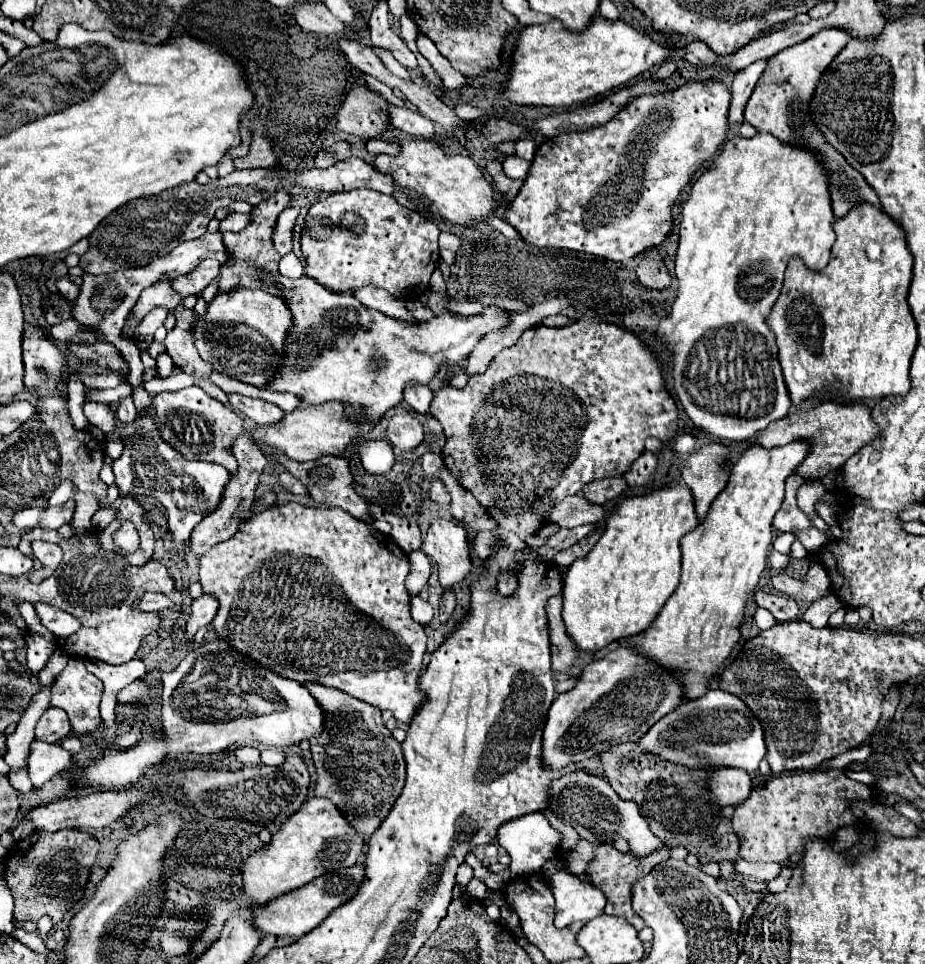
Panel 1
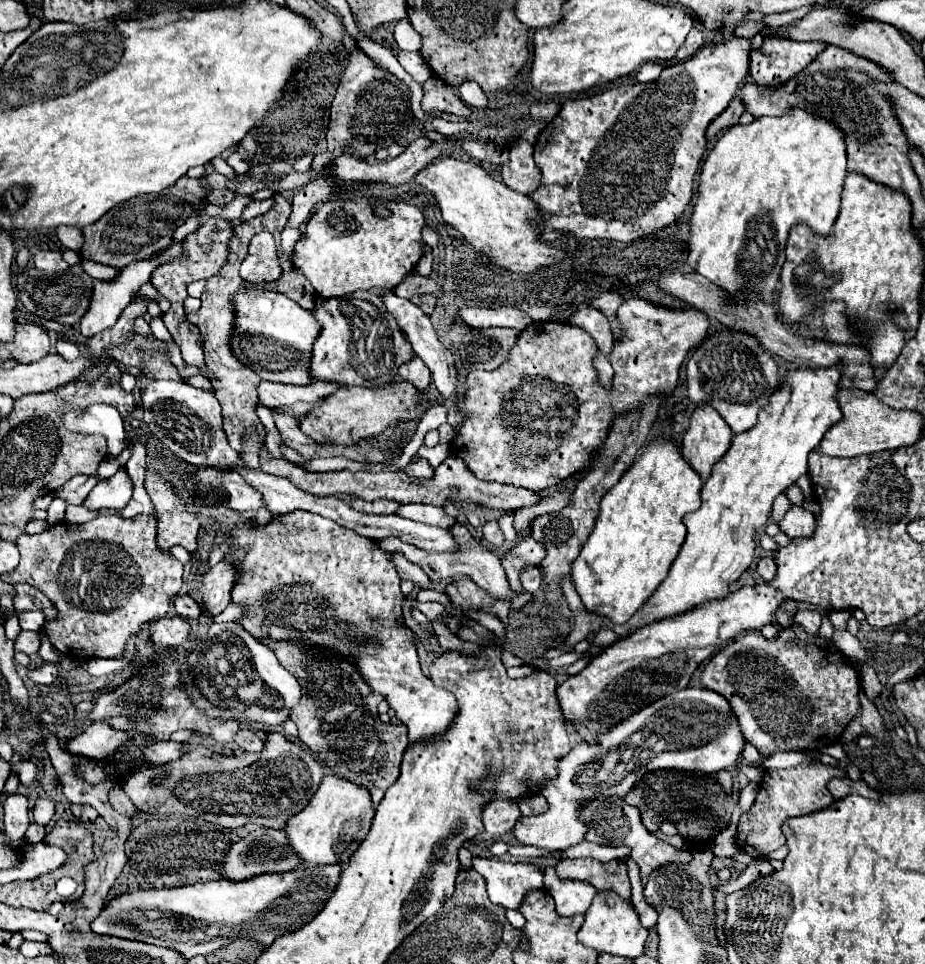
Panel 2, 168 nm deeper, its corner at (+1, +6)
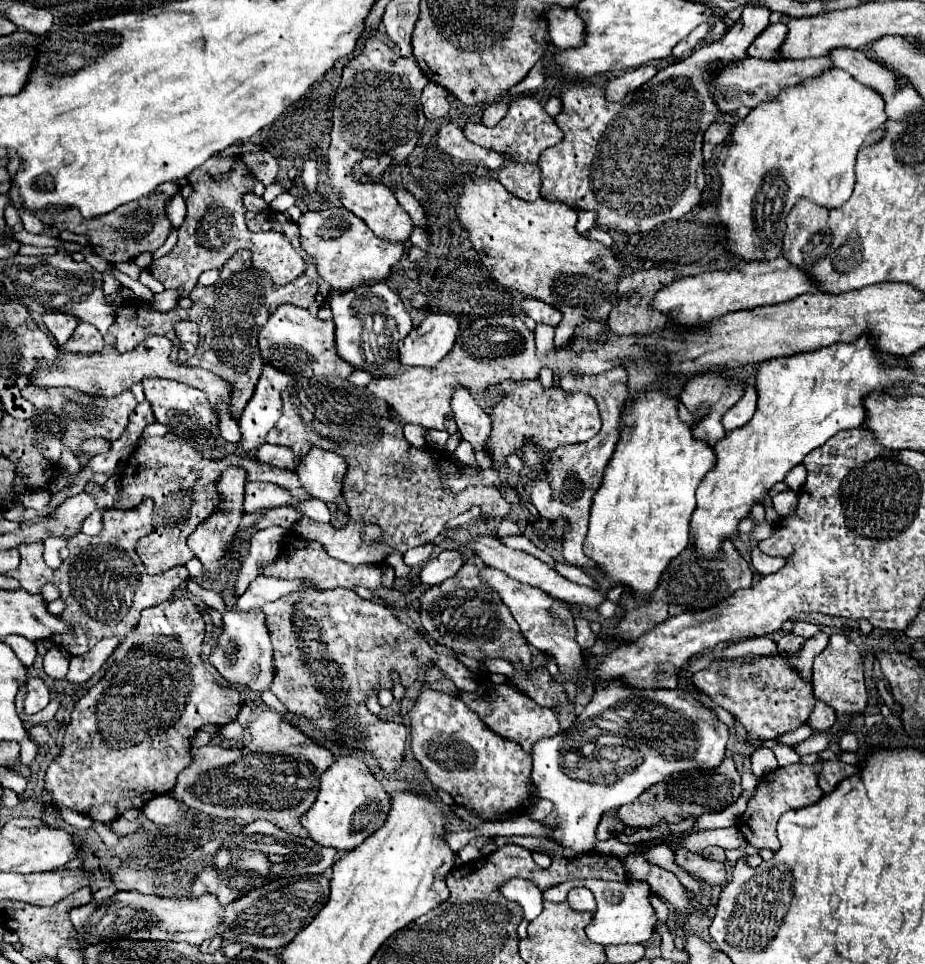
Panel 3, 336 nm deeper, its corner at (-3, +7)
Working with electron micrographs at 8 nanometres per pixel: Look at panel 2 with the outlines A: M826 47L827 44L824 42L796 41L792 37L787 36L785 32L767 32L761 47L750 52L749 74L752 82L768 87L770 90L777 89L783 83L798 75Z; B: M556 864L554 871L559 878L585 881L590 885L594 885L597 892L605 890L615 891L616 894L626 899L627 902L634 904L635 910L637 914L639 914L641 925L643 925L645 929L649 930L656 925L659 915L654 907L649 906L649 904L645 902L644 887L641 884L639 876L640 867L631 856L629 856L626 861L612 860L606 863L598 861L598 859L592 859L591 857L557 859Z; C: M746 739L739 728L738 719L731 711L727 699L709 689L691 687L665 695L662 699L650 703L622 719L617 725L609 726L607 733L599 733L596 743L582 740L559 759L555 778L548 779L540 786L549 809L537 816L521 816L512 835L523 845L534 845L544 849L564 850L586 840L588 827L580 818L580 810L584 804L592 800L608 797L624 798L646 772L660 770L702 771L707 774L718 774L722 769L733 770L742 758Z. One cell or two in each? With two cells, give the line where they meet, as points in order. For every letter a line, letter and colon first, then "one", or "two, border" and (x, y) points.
A: one
B: two, border (625, 861), (631, 885), (630, 901)
C: one

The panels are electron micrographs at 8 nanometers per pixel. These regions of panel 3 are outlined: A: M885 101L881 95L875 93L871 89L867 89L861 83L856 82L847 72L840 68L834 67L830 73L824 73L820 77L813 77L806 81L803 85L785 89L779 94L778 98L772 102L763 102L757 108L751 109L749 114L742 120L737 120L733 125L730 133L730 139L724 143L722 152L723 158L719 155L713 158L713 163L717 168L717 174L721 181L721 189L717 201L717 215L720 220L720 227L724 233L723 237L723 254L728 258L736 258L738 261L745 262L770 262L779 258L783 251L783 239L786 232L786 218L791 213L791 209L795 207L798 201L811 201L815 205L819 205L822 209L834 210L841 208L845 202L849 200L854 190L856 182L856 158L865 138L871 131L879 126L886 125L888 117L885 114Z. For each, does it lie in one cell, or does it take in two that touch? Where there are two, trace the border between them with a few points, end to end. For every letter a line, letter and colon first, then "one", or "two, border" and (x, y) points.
A: one

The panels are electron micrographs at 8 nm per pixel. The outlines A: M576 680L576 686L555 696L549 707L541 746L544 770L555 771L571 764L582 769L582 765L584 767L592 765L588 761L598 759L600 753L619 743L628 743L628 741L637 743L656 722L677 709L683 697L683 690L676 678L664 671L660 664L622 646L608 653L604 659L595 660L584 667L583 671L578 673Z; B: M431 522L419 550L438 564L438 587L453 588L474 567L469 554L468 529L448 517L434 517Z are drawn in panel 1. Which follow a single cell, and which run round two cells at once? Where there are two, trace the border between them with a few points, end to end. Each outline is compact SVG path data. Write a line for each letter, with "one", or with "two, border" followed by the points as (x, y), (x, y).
A: one
B: one

